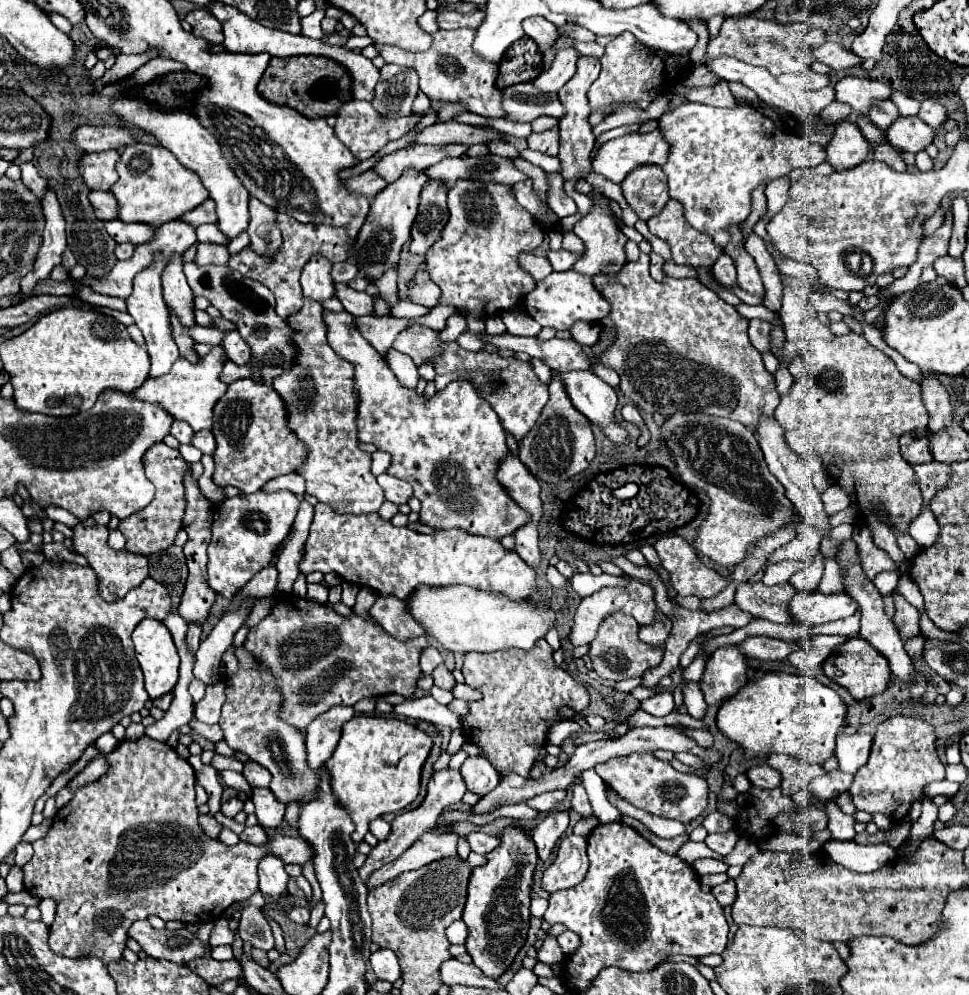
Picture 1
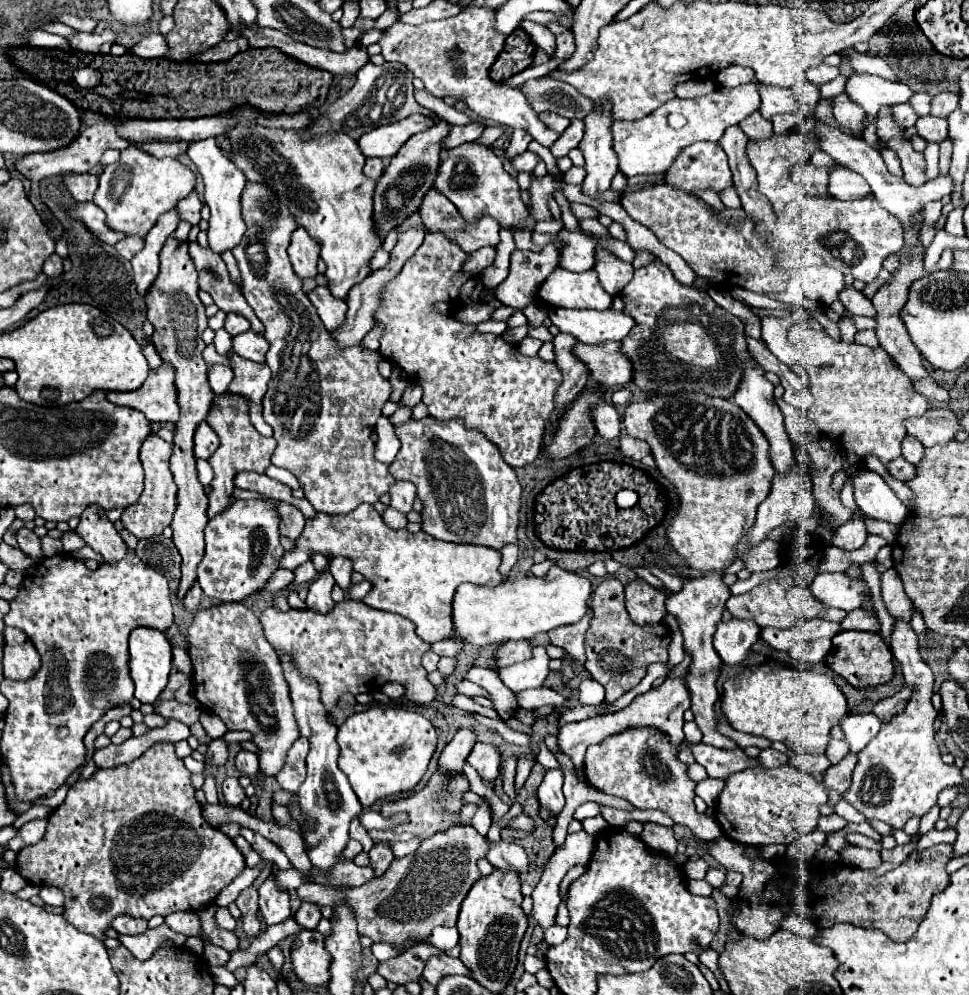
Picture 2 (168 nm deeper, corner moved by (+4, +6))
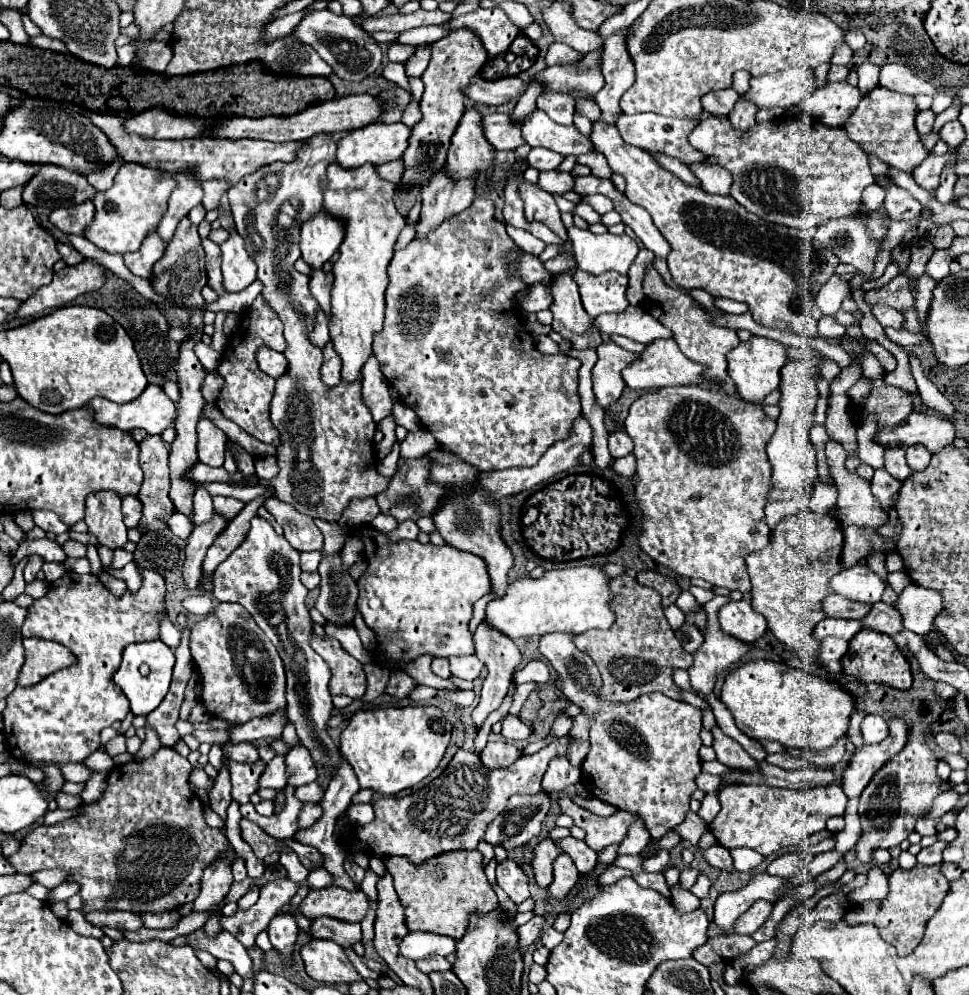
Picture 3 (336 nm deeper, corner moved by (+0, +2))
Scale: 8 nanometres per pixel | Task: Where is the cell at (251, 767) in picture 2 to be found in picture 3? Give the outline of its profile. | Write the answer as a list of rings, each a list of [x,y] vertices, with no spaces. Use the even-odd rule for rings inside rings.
[[[224,743],[222,751],[228,759],[238,761],[238,763],[248,763],[248,761],[258,761],[258,749],[252,743]]]

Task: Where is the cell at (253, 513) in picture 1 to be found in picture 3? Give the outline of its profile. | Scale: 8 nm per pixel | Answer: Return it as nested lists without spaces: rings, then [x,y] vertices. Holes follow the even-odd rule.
[[[254,517],[244,543],[216,567],[214,597],[226,603],[240,603],[278,649],[288,679],[288,719],[294,723],[302,745],[310,751],[316,765],[326,769],[332,777],[332,769],[336,769],[336,761],[342,757],[326,731],[326,721],[334,707],[328,693],[332,673],[324,659],[310,647],[314,627],[310,611],[304,605],[308,589],[302,585],[300,573],[300,551],[296,551],[284,537],[276,535],[266,519]]]

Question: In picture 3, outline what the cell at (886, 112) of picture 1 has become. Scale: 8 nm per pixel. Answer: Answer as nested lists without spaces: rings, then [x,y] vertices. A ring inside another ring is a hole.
[[[920,111],[918,117],[916,117],[916,129],[918,129],[918,133],[920,135],[930,133],[932,127],[934,127],[934,121],[936,121],[934,111]]]

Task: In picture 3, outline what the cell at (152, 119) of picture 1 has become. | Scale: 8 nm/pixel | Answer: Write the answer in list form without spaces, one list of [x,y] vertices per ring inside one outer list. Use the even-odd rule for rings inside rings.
[[[232,231],[228,241],[224,241],[224,245],[220,245],[222,249],[222,285],[228,293],[236,293],[236,291],[244,291],[250,283],[256,281],[256,263],[254,259],[248,255],[248,251],[244,249],[244,241],[242,237]]]

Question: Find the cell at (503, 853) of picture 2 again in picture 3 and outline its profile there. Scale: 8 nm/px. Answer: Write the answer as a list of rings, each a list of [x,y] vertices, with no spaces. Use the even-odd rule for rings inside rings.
[[[502,861],[496,867],[496,877],[498,877],[498,887],[516,903],[520,905],[522,901],[526,901],[530,897],[528,891],[528,877],[524,875],[524,871],[518,867],[516,861]]]

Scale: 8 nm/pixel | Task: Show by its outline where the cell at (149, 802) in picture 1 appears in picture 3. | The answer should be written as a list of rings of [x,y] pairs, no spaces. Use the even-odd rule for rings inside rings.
[[[160,747],[146,761],[132,761],[114,767],[108,775],[108,787],[100,801],[84,805],[84,811],[78,817],[56,825],[38,825],[20,841],[20,849],[14,855],[8,855],[6,861],[10,861],[18,873],[34,873],[54,867],[70,871],[70,881],[80,885],[84,913],[112,909],[130,913],[160,913],[178,909],[198,897],[202,871],[218,853],[224,853],[230,847],[220,829],[204,823],[204,807],[188,785],[190,771],[190,761],[170,747]]]

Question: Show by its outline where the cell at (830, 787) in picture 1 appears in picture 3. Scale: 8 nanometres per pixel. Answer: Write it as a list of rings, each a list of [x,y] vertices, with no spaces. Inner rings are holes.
[[[894,717],[888,721],[888,725],[890,725],[890,735],[882,743],[864,745],[850,759],[850,763],[844,771],[844,781],[842,781],[842,789],[850,799],[860,797],[864,787],[876,775],[876,771],[880,771],[886,763],[892,761],[892,757],[896,753],[900,753],[900,749],[904,749],[906,741],[908,741],[906,723],[898,717]]]

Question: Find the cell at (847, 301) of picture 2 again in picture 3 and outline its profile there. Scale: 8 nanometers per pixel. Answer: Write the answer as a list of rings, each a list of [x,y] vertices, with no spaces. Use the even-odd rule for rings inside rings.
[[[876,305],[872,307],[878,323],[882,327],[894,327],[894,329],[904,329],[904,323],[906,323],[906,317],[904,313],[892,309],[892,307],[886,307],[886,305]]]

